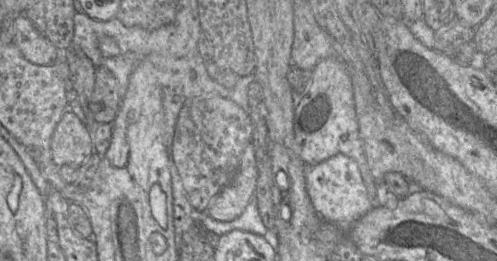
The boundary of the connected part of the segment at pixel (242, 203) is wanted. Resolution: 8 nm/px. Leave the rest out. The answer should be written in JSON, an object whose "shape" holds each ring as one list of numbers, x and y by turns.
{"shape":[[250,141,244,148,240,166,233,179,214,197,207,214,218,221,239,217,254,196,257,180,256,148]]}

